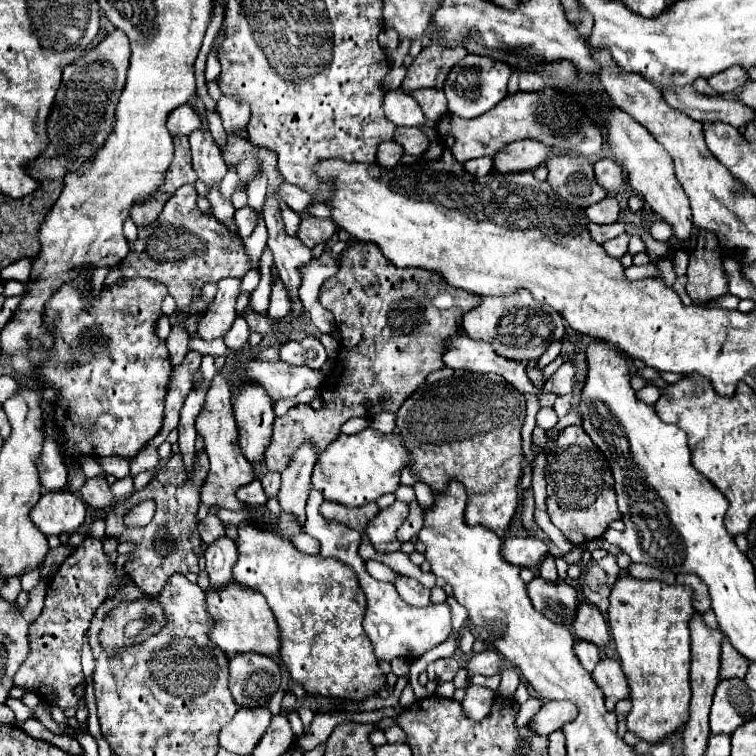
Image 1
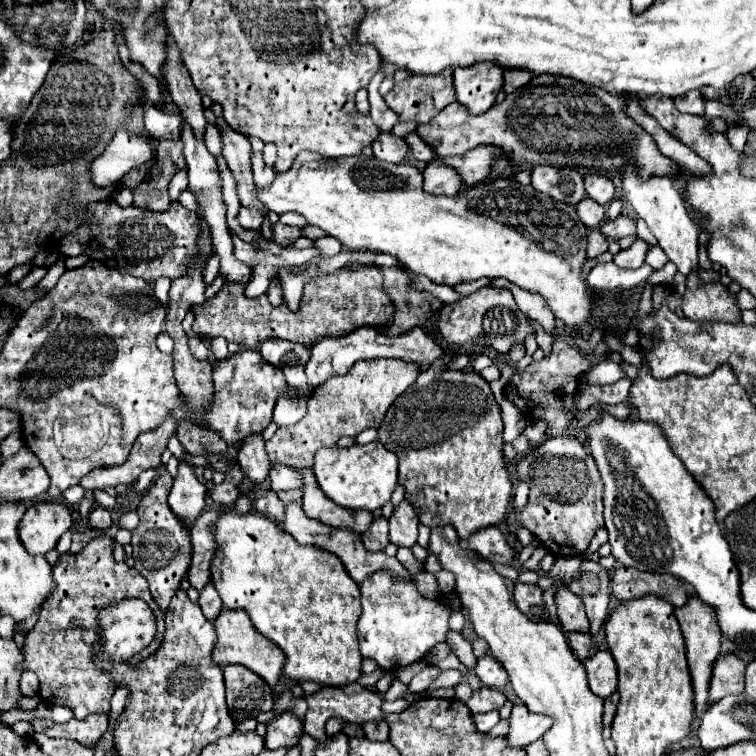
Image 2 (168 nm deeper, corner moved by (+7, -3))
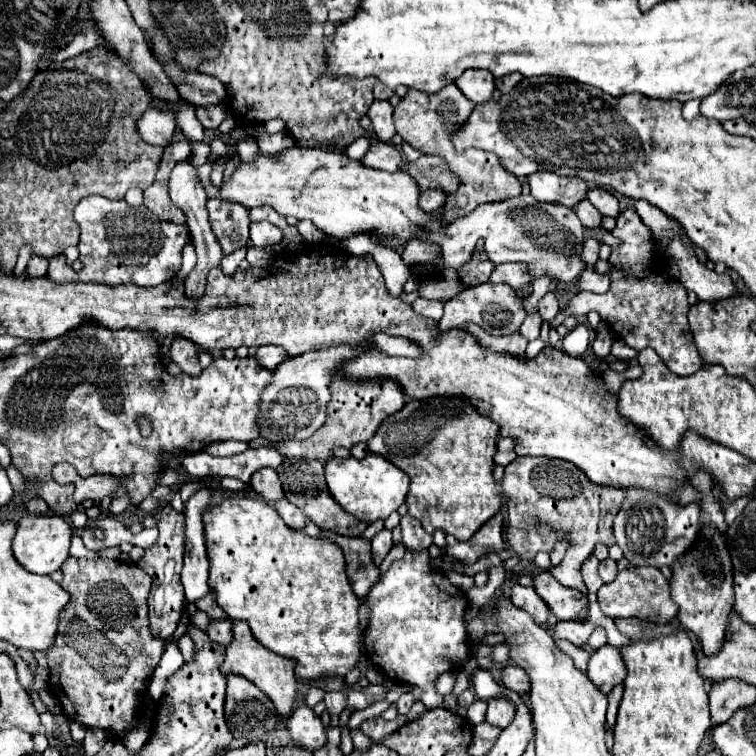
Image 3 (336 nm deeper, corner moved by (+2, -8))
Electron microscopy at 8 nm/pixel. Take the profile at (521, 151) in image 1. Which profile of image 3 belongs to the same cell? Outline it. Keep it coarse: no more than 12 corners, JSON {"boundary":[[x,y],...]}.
{"boundary":[[423,155],[405,165],[419,189],[459,189],[459,177],[443,157]]}

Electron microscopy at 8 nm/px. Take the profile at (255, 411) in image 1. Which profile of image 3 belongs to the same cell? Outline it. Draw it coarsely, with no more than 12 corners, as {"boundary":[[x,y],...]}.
{"boundary":[[275,469],[251,475],[251,489],[267,503],[283,497]]}

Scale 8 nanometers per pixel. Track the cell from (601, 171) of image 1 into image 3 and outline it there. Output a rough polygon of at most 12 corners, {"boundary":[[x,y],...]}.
{"boundary":[[601,187],[587,191],[587,199],[603,213],[617,217],[617,197]]}

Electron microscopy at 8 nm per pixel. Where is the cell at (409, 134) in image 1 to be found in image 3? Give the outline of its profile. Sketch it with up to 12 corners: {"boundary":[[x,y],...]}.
{"boundary":[[373,139],[363,165],[397,171],[401,151],[387,141]]}

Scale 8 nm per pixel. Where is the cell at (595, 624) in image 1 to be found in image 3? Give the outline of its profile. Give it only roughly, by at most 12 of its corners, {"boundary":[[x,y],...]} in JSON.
{"boundary":[[549,571],[535,591],[561,621],[581,621],[589,607],[581,591],[563,587]]}

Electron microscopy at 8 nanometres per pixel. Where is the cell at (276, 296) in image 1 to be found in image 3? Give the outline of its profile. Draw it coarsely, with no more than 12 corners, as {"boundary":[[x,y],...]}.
{"boundary":[[209,199],[211,227],[225,255],[249,243],[243,205]]}

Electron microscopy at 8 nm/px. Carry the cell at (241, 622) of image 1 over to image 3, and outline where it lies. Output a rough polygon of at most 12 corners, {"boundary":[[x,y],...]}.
{"boundary":[[233,623],[221,673],[255,683],[281,715],[297,699],[295,661]]}

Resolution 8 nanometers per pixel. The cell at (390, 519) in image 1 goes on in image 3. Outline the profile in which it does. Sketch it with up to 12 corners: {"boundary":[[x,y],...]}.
{"boundary":[[379,531],[371,541],[373,561],[381,565],[389,553],[391,531]]}

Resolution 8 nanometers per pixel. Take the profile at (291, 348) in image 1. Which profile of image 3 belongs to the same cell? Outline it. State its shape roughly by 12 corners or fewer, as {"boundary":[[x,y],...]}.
{"boundary":[[265,345],[255,351],[265,369],[277,369],[289,359],[285,349]]}

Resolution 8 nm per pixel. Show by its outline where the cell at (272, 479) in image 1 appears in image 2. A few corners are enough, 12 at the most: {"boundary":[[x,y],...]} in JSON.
{"boundary":[[272,492],[254,502],[276,524],[284,522],[284,502]]}

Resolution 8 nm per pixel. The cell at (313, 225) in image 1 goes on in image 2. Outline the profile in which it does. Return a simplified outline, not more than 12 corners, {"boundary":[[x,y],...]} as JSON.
{"boundary":[[282,222],[272,224],[272,240],[290,246],[300,236],[298,228]]}

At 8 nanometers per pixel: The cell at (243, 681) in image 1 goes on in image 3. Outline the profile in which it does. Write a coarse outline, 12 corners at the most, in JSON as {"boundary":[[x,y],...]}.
{"boundary":[[227,675],[225,719],[235,739],[263,741],[277,723],[269,697]]}

